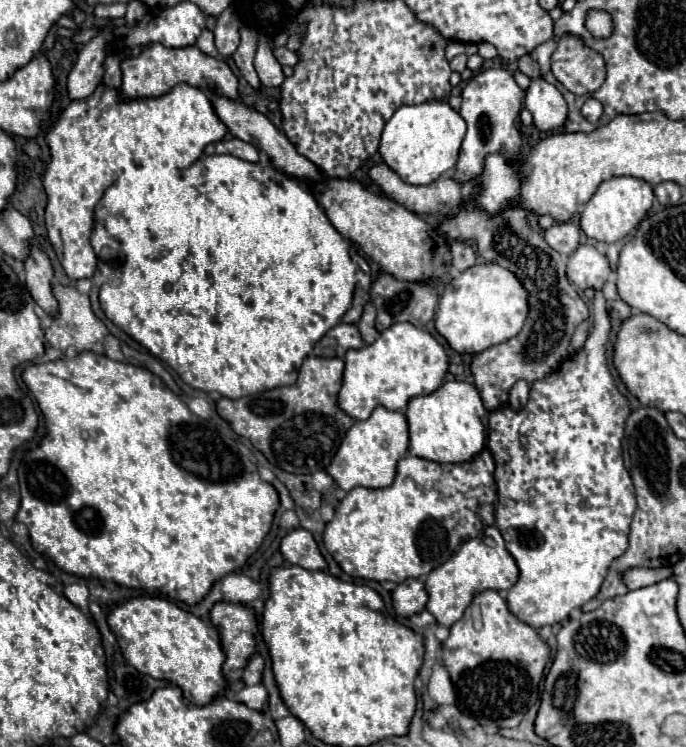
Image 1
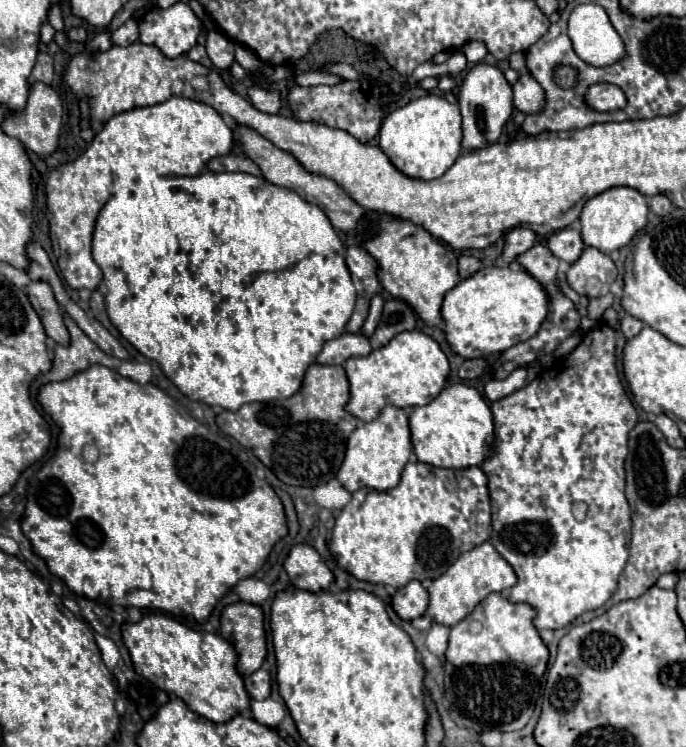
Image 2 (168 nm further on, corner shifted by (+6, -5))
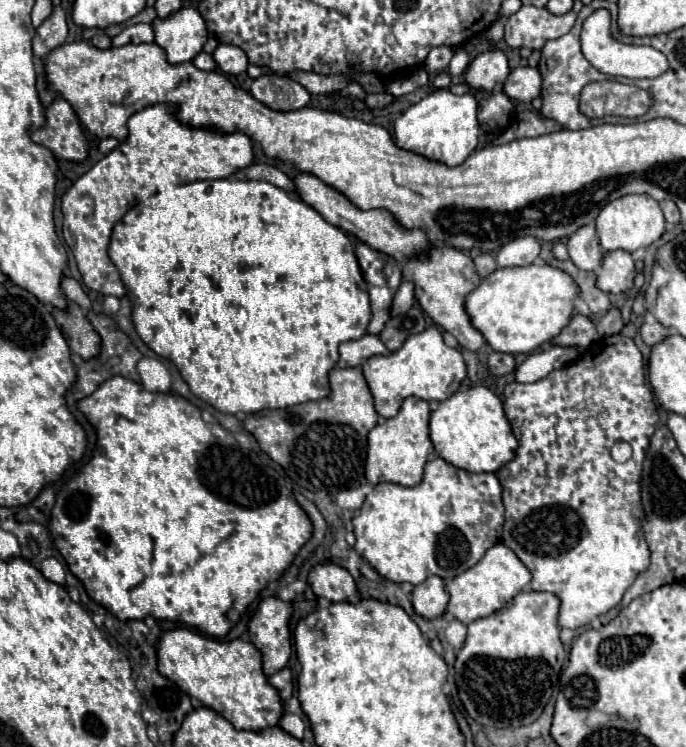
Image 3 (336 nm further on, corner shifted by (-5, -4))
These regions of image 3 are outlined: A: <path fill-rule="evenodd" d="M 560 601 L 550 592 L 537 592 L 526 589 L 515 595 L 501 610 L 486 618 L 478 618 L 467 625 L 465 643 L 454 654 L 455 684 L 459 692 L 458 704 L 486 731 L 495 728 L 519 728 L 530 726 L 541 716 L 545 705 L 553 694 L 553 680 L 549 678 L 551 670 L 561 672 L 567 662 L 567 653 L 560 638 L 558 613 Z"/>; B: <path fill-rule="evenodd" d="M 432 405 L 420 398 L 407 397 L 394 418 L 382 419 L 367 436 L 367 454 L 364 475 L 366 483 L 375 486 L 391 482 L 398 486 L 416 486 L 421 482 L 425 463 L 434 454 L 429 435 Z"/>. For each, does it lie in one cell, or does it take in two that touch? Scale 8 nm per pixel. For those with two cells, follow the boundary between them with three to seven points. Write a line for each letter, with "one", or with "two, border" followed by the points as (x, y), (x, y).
A: one
B: one

